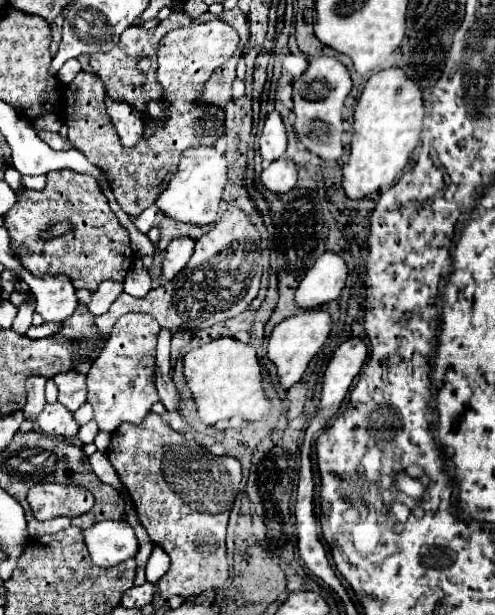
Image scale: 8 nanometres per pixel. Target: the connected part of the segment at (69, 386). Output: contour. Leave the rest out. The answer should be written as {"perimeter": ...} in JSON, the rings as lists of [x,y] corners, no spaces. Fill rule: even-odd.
{"perimeter":[[[74,370],[60,372],[54,376],[58,386],[58,402],[64,404],[70,412],[76,412],[82,404],[86,404],[86,376]]]}

